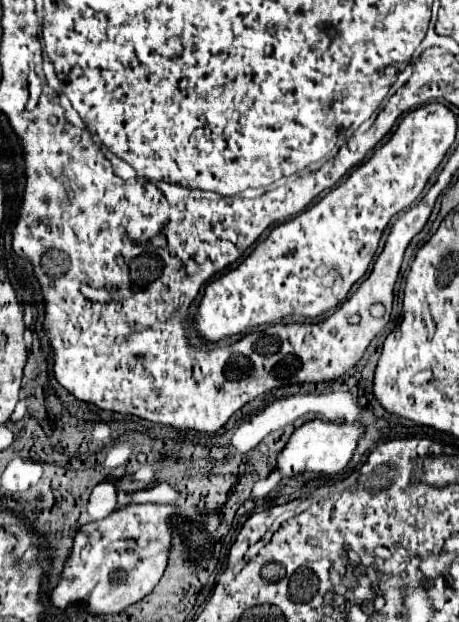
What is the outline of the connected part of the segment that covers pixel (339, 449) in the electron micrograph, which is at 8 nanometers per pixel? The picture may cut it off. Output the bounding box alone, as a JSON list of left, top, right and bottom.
[276,419,364,477]

